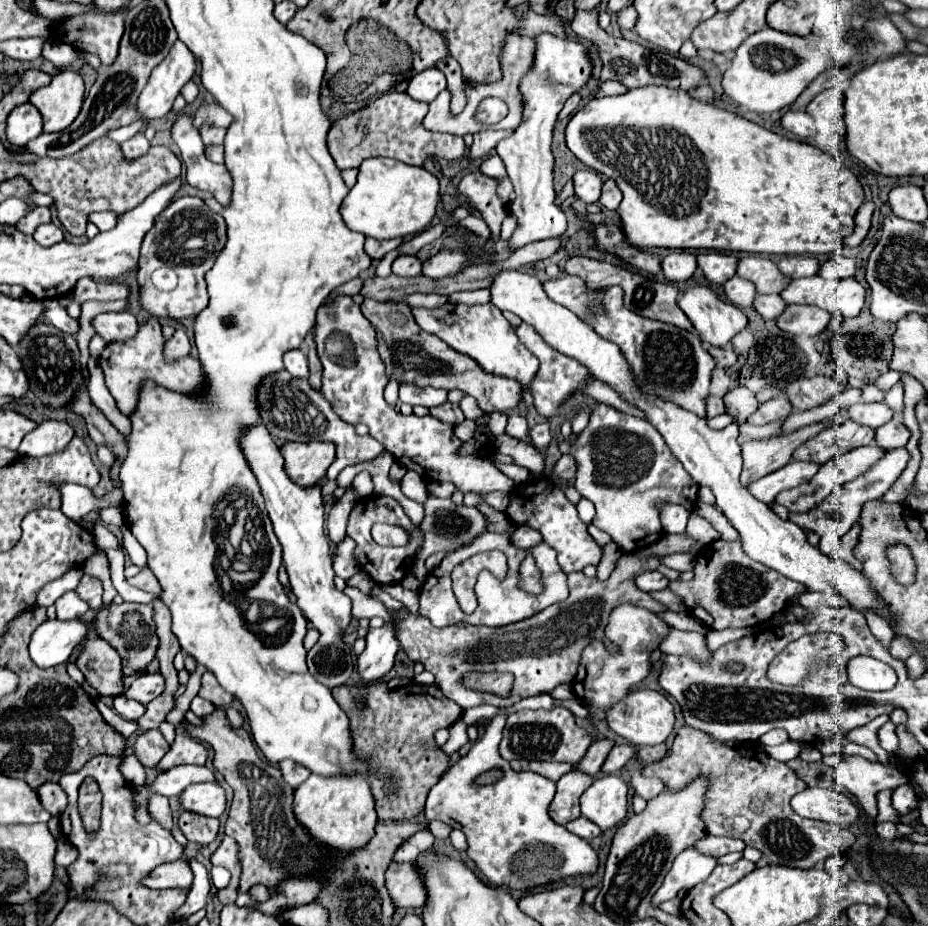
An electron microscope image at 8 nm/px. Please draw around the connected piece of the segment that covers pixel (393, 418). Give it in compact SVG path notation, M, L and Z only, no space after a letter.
M338 295L320 307L314 325L314 341L324 367L322 393L332 405L334 413L346 423L368 425L370 435L378 439L400 465L406 469L416 469L426 481L450 481L460 493L492 493L514 489L514 483L490 461L456 455L460 441L452 435L450 425L434 419L432 415L404 417L384 401L382 393L388 377L376 351L376 329L368 323L360 311L360 305L356 305L352 297Z

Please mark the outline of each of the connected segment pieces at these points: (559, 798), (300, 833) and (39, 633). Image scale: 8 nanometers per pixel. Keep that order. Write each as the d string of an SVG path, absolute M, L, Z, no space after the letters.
M566 773L556 783L556 795L550 803L550 817L558 825L566 825L568 821L580 817L580 795L592 785L592 777L586 773Z
M214 709L210 715L202 717L200 725L188 725L184 731L192 739L212 747L214 769L222 773L224 781L234 789L234 799L226 821L226 835L238 843L238 861L242 865L238 893L246 893L246 889L256 883L266 885L270 893L274 893L282 879L298 873L306 875L306 871L312 867L320 867L318 859L324 859L324 855L318 855L318 847L312 845L312 839L304 835L304 829L294 819L292 789L284 783L278 767L260 761L248 731L232 729L224 709Z
M48 619L32 633L30 659L38 667L54 667L66 663L74 647L86 637L86 633L88 629L82 619Z

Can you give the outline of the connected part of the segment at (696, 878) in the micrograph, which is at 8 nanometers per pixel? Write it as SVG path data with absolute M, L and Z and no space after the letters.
M696 847L684 849L684 853L680 853L676 857L676 861L674 861L672 869L668 871L662 887L654 893L652 905L660 907L660 903L664 903L666 899L676 897L676 893L680 889L690 889L696 883L704 881L714 871L716 865L718 865L716 857L704 855Z

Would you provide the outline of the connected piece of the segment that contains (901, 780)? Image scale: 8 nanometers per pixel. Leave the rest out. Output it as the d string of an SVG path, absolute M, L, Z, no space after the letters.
M842 755L834 767L834 779L860 801L870 821L876 817L876 793L908 782L908 776L897 767L878 765L860 755Z

